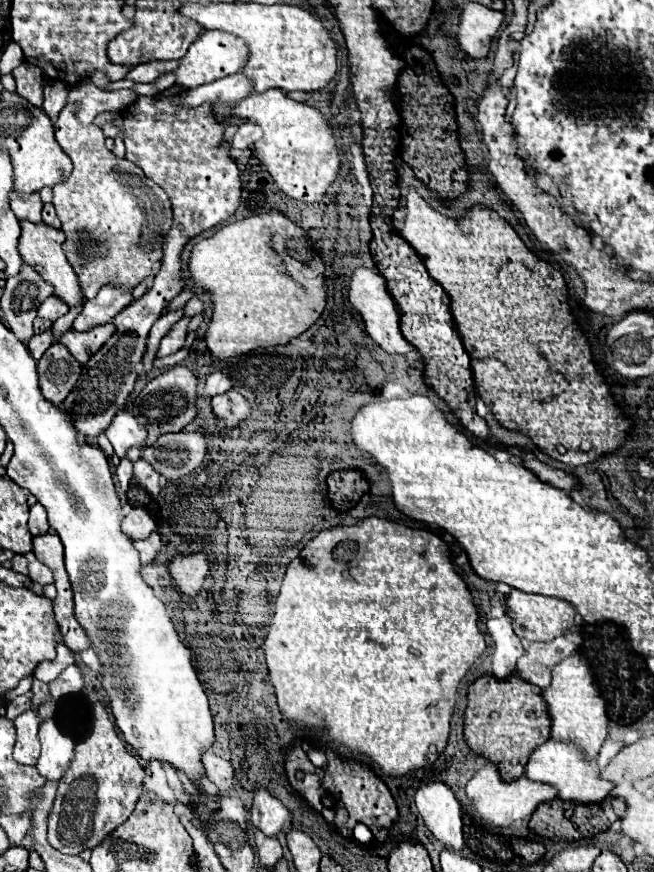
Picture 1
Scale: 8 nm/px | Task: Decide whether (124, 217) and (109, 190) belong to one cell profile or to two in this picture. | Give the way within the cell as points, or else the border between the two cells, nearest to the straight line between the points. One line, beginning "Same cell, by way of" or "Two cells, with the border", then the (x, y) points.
Same cell, by way of (118, 196)

